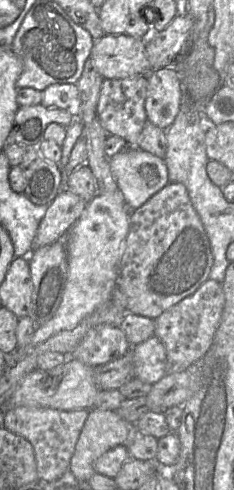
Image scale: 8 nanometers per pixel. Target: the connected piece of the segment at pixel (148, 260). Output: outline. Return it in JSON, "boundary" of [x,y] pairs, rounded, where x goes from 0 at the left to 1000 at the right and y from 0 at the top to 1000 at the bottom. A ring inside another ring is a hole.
{"boundary":[[[722,371],[607,420],[551,429],[551,469],[513,531],[500,588],[538,608],[547,639],[658,653],[893,569],[910,541],[902,500],[778,373]]]}

